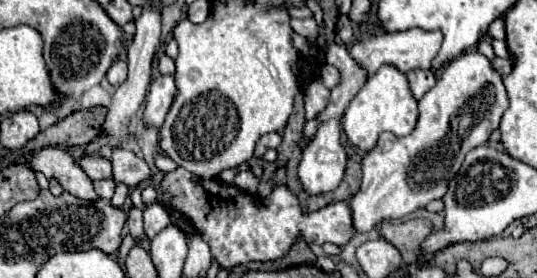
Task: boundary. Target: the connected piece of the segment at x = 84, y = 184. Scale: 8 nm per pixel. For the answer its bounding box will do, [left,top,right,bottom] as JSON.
[31,148,99,202]

